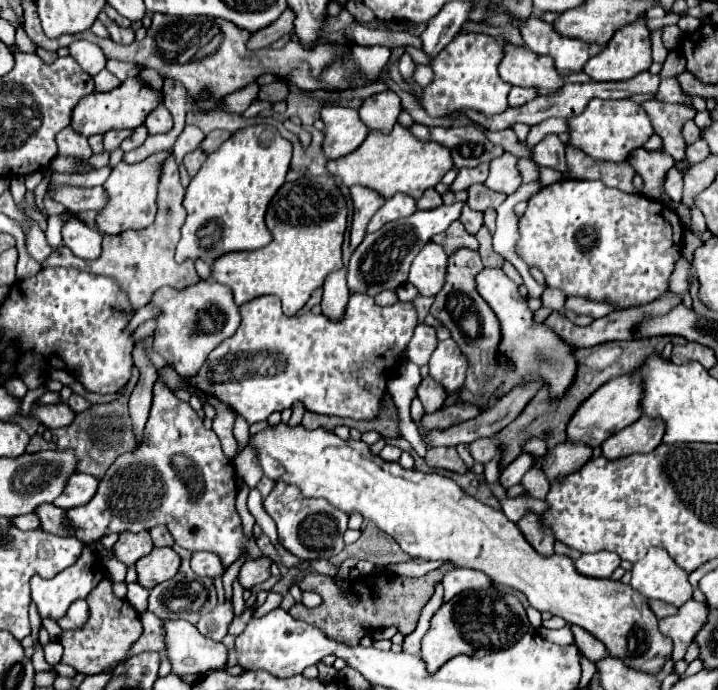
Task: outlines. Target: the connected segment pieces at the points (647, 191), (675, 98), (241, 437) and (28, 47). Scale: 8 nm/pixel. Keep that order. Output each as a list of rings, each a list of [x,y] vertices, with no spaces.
[[[636,148],[628,156],[630,166],[640,174],[644,181],[642,194],[660,200],[663,192],[663,180],[666,172],[673,167],[673,158],[663,150],[647,151],[644,148]]]
[[[674,76],[674,78],[662,78],[656,98],[658,98],[658,100],[670,100],[670,102],[692,104],[688,98],[682,98],[682,96],[680,96],[680,82],[678,82],[676,76]]]
[[[237,415],[234,422],[233,434],[238,443],[238,452],[240,453],[248,444],[249,438],[249,424],[247,421],[240,415]]]
[[[23,28],[16,29],[15,46],[25,53],[34,53],[36,50],[36,45],[28,38]]]

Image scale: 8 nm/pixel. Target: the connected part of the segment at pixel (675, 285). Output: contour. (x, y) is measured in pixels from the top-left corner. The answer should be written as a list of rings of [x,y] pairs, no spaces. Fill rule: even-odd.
[[[682,258],[680,264],[676,266],[676,272],[672,272],[672,288],[670,288],[670,290],[680,292],[685,307],[687,309],[693,309],[693,301],[689,293],[688,284],[686,284],[688,272],[690,272],[690,264],[686,262],[686,258]]]

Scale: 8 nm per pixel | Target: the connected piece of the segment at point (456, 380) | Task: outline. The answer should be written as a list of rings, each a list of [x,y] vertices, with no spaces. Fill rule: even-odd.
[[[450,338],[446,342],[438,342],[428,368],[430,368],[430,376],[438,384],[442,384],[448,392],[454,392],[456,388],[460,388],[464,384],[468,358]]]

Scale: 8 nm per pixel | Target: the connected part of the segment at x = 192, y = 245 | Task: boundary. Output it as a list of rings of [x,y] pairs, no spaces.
[[[254,124],[246,130],[238,130],[216,152],[208,154],[186,188],[184,208],[188,216],[176,248],[176,260],[204,258],[212,262],[226,252],[266,246],[272,238],[264,224],[264,214],[278,188],[284,184],[290,158],[292,142],[282,138],[270,124]]]

